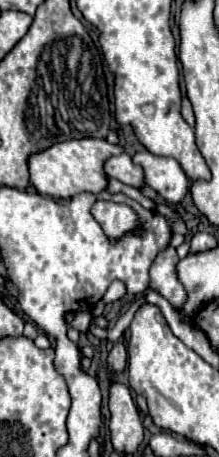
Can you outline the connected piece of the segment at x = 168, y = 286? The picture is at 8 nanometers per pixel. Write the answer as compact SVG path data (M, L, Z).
M167 246L167 250L157 254L157 258L149 270L151 288L157 290L163 298L167 298L173 304L173 308L179 308L185 300L185 290L175 276L175 264L177 262L179 262L179 258L175 254L175 248Z

